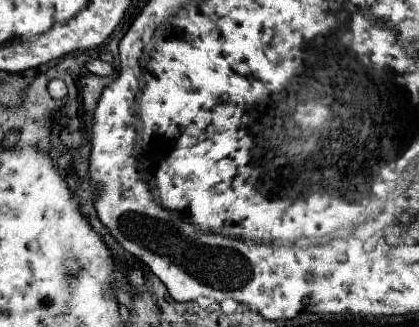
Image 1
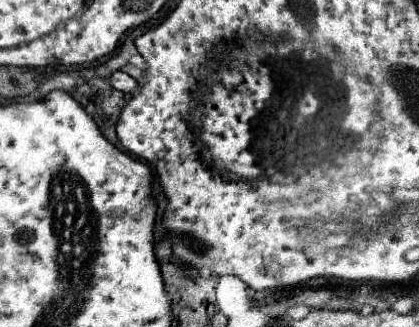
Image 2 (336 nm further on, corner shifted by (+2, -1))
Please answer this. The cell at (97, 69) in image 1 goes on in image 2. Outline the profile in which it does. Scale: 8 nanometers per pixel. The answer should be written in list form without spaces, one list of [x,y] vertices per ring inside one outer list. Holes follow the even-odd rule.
[[[115,71],[115,73],[111,73],[109,81],[111,81],[111,85],[113,85],[115,89],[125,91],[125,93],[133,93],[133,91],[137,89],[137,81],[135,81],[133,77],[129,77],[127,73],[123,73],[123,71]]]

